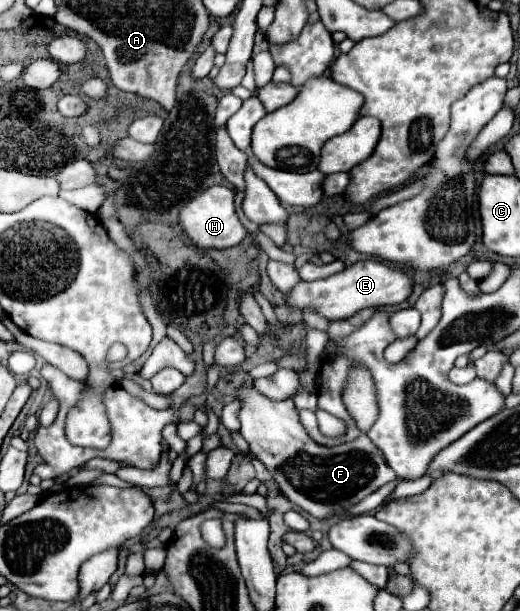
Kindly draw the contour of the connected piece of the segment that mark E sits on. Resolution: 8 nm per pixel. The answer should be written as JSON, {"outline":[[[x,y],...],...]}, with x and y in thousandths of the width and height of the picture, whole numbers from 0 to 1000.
{"outline":[[[702,424],[687,427],[675,437],[663,437],[660,444],[610,457],[610,460],[579,460],[556,483],[552,493],[556,499],[583,506],[583,502],[602,502],[613,516],[625,522],[667,522],[683,516],[687,509],[702,502],[737,502],[737,499],[767,499],[775,496],[794,476],[794,453],[775,447],[763,437],[740,434],[729,424]]]}

